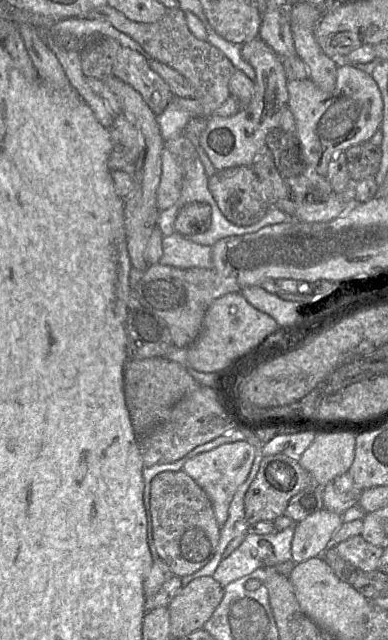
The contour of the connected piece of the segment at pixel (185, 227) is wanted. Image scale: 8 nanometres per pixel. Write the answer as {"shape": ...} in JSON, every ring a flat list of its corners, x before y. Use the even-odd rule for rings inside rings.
{"shape":[[206,202,184,204,175,219,175,231,183,236,192,236,207,231,211,225,212,209]]}

